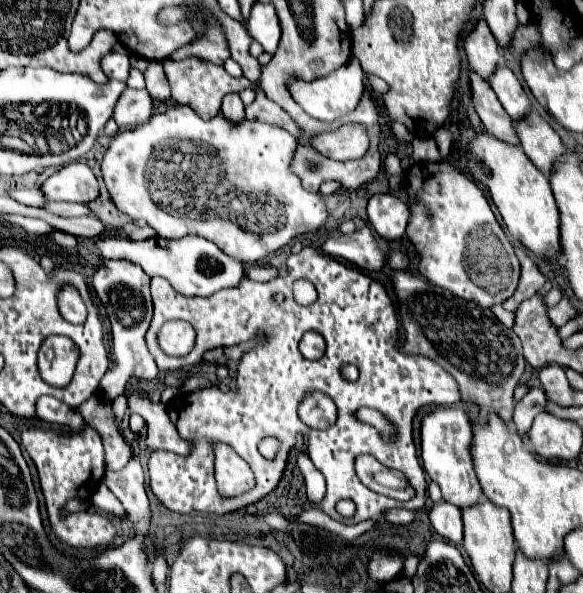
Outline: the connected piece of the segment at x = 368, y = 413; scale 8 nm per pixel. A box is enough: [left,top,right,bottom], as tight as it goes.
[356,407,388,431]

